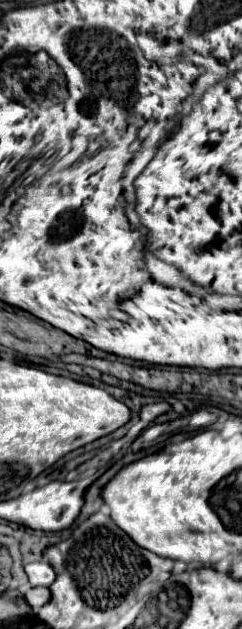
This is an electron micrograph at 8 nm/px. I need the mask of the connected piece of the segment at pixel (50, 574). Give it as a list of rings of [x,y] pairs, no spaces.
[[[46,561],[28,563],[24,569],[26,569],[26,575],[34,587],[50,587],[56,581],[56,573]]]

